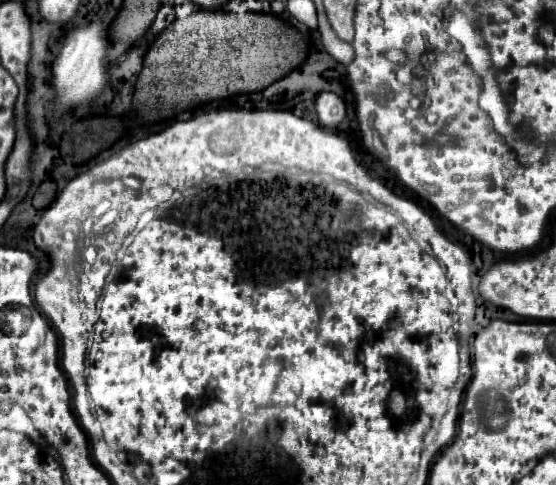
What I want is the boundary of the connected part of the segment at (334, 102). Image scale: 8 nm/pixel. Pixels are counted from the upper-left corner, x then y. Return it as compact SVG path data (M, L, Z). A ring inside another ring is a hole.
M322 92L316 98L316 112L318 112L318 120L324 126L336 126L346 116L344 102L336 94L332 94L332 92Z

